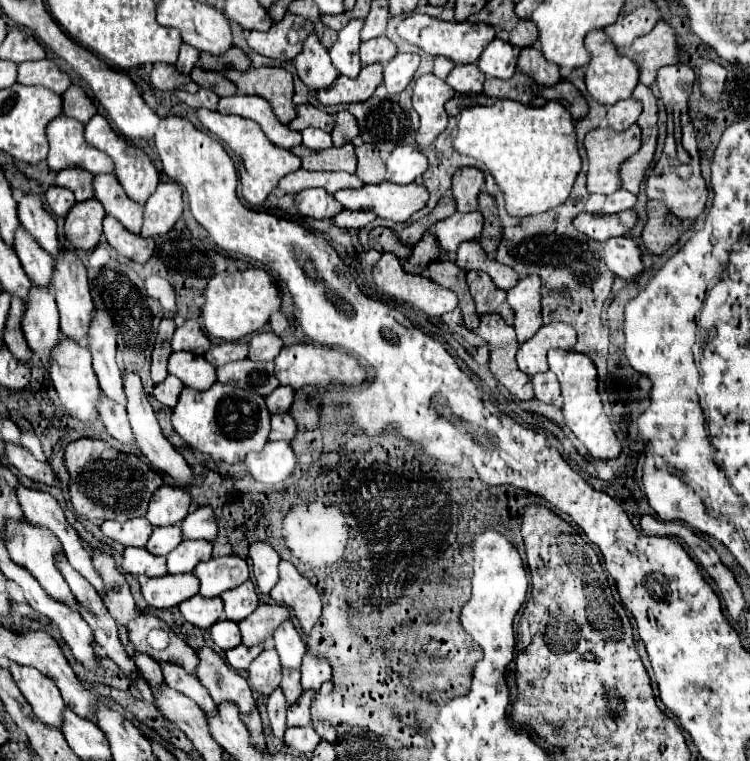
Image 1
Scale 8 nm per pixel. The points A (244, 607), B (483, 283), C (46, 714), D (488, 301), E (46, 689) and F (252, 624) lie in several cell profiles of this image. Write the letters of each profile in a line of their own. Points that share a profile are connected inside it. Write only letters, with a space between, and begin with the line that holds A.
A
B D
C E
F

